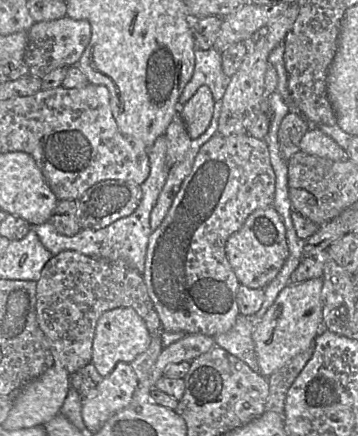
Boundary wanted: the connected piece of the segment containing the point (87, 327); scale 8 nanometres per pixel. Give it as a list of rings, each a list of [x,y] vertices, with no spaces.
[[[66,250],[54,255],[42,269],[41,277],[37,281],[36,302],[37,323],[49,343],[54,366],[64,367],[73,375],[88,365],[91,361],[97,320],[105,311],[118,307],[133,308],[142,318],[153,309],[142,273],[126,262],[111,262],[76,251]]]

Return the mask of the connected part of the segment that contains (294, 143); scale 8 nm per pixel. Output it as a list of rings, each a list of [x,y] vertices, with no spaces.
[[[289,112],[282,120],[278,130],[281,156],[288,161],[299,150],[302,137],[309,130],[309,122],[301,114]]]

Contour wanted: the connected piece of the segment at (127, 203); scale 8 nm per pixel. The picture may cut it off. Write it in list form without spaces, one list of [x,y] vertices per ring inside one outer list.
[[[104,180],[78,199],[81,229],[98,230],[132,214],[141,200],[140,185],[122,180]]]

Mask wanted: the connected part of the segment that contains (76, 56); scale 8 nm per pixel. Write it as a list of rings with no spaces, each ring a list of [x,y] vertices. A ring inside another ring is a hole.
[[[65,16],[60,19],[35,22],[27,34],[23,60],[28,67],[28,73],[42,79],[56,68],[77,65],[90,41],[91,26],[87,20],[74,20]]]

